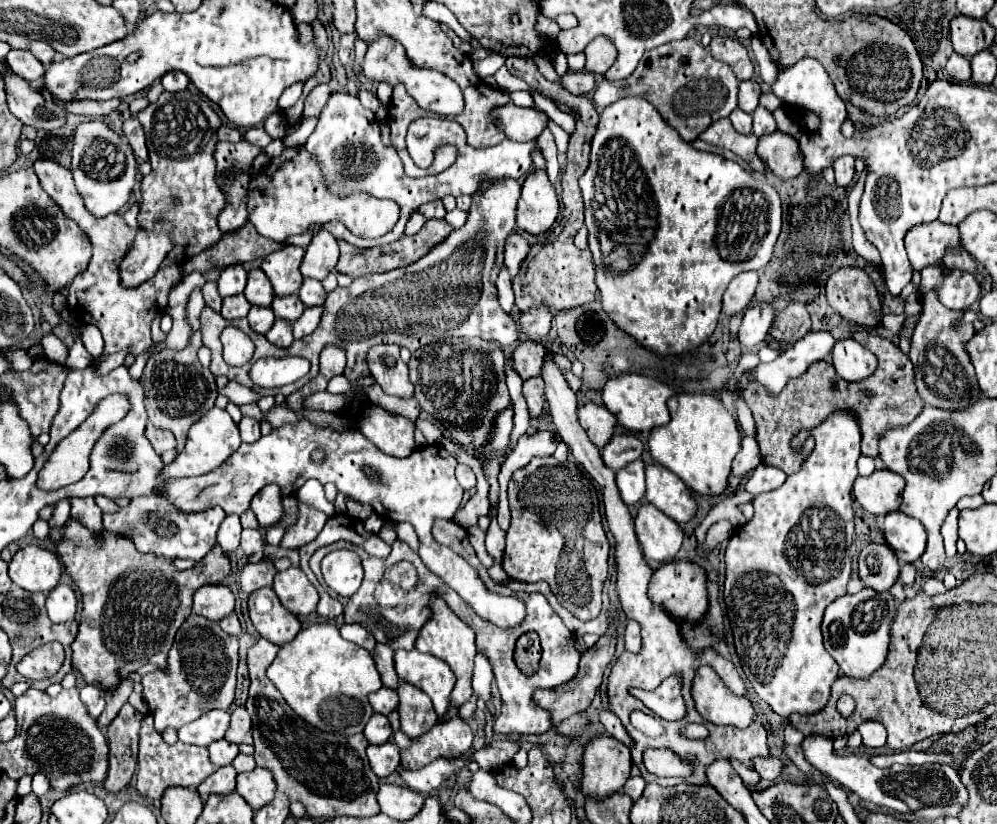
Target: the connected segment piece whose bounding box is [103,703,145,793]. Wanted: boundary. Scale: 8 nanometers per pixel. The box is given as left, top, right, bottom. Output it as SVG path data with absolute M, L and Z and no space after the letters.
M125 703L113 723L107 727L109 739L109 773L103 783L107 791L121 791L129 785L137 765L137 737L143 721L143 713Z

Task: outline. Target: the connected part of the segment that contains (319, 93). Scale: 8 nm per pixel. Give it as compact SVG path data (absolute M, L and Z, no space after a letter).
M317 85L305 99L305 111L303 117L319 117L323 107L327 105L327 99L331 95L329 85Z

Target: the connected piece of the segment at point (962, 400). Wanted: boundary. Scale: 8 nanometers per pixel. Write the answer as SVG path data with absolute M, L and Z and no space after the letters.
M927 293L927 297L923 297L923 311L911 339L909 359L915 367L915 383L921 399L935 407L963 409L979 397L979 389L975 385L975 371L963 349L963 341L971 339L971 333L975 333L975 329L973 325L961 325L957 329L951 329L953 321L957 321L961 315L963 313L943 309L935 293Z

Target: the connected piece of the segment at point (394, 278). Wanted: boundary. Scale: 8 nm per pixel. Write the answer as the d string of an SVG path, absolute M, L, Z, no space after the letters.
M515 179L483 185L483 189L479 189L479 193L471 197L473 203L467 223L461 229L455 229L451 237L443 241L443 245L437 245L435 249L431 249L431 253L427 253L427 257L419 259L409 267L393 269L379 275L365 275L355 279L347 289L337 287L335 291L331 291L327 295L327 301L323 303L321 323L311 333L311 339L295 341L289 349L279 349L271 345L265 335L259 335L249 327L247 319L227 321L211 307L203 307L199 321L203 345L211 349L213 357L209 367L211 373L225 375L227 379L235 379L239 383L245 383L245 387L253 389L251 379L237 377L237 367L231 367L221 361L219 335L229 325L239 327L255 343L257 349L251 363L261 357L297 355L311 361L311 377L319 373L319 353L329 343L339 345L347 353L345 377L349 381L371 377L367 367L367 353L371 347L381 343L403 345L409 351L415 351L423 345L429 345L431 341L441 341L445 337L481 337L485 341L501 343L503 349L511 347L519 337L519 329L511 315L505 313L499 305L495 287L499 269L495 269L495 263L503 255L503 241L515 231L515 205L519 193L521 187Z

